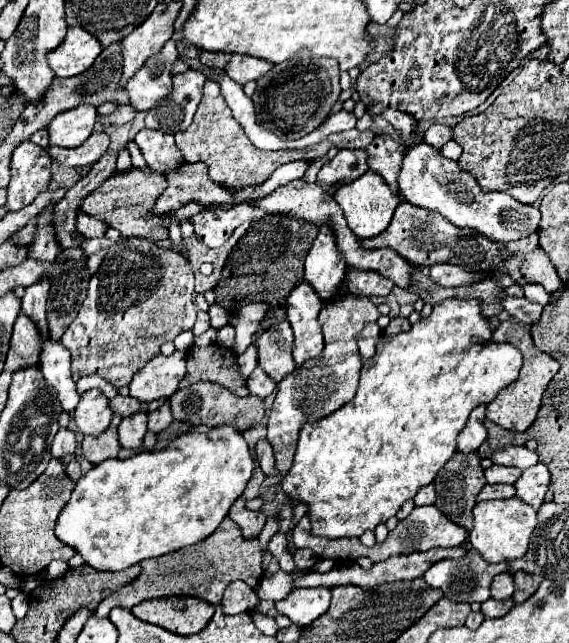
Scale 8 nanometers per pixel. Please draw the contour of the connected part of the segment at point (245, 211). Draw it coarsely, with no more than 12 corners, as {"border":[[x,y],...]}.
{"border":[[247,202],[209,208],[189,216],[195,236],[209,248],[227,242],[233,230],[263,218]]}

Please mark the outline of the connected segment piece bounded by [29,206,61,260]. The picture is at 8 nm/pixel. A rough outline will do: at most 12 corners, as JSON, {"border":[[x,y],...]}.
{"border":[[47,206],[39,218],[37,234],[29,246],[29,256],[53,260],[61,248],[49,226]]}

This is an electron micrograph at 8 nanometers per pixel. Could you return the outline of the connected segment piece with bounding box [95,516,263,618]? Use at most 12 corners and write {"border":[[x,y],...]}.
{"border":[[227,516],[185,550],[139,562],[141,574],[95,610],[197,596],[263,578],[261,546]]}

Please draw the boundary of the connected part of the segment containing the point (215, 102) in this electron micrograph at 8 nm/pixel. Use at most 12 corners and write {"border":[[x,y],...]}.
{"border":[[207,80],[191,126],[175,134],[187,162],[205,162],[233,190],[329,148],[365,148],[373,132],[329,134],[315,146],[259,150]]}

